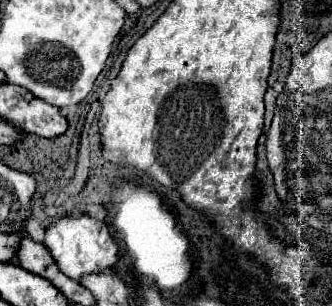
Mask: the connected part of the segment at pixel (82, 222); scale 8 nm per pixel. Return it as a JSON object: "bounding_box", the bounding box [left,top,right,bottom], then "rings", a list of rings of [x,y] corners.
{"bounding_box":[45,216,117,280],"rings":[[[63,216],[53,218],[45,230],[45,246],[55,258],[59,270],[73,280],[79,280],[87,272],[99,272],[111,268],[117,262],[117,244],[109,234],[105,222],[95,220],[93,216]]]}

